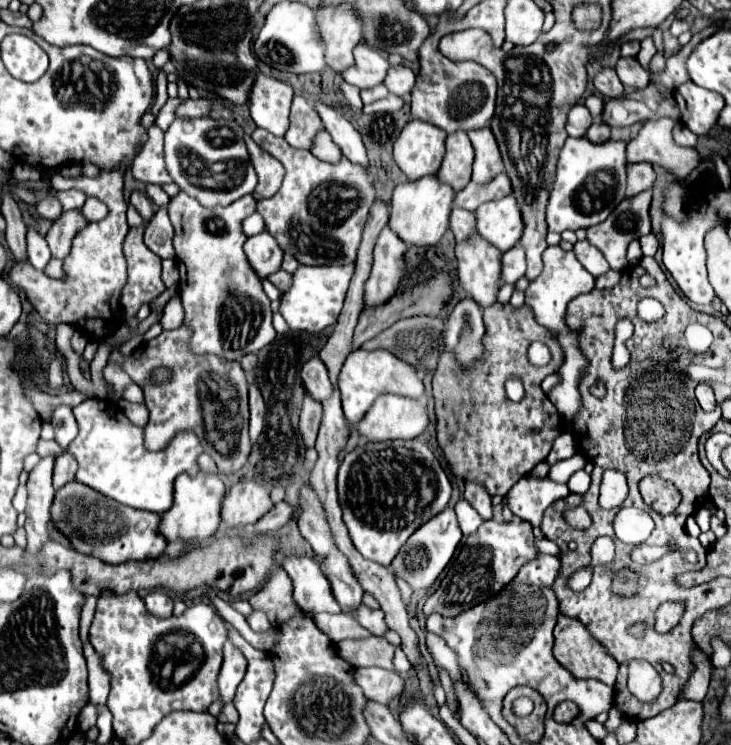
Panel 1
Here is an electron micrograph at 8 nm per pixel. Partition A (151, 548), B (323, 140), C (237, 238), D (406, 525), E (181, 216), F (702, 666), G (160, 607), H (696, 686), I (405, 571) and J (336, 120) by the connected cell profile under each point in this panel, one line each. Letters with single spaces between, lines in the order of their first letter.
A
B
C E
D
F H
G
I
J

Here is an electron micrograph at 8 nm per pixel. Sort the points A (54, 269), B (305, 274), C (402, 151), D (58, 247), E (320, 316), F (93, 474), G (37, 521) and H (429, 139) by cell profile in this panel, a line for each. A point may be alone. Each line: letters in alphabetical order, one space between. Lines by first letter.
A
B E
C H
D
F
G

